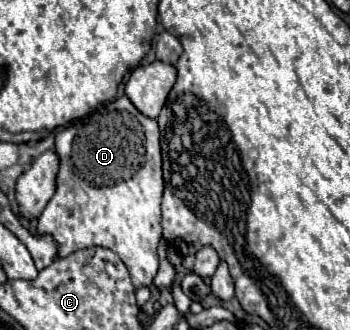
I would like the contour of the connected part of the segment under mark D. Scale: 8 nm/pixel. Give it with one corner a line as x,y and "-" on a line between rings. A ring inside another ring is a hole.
122,96
114,102
98,106
84,120
76,120
56,134
54,152
60,158
60,168
56,176
56,192
46,204
38,218
36,232
40,236
48,234
56,242
58,258
64,258
76,250
102,246
110,248
120,256
130,272
134,288
150,286
158,272
158,244
162,240
160,226
160,200
164,190
162,180
162,160
160,160
160,130
158,122
144,116
134,108
134,104

